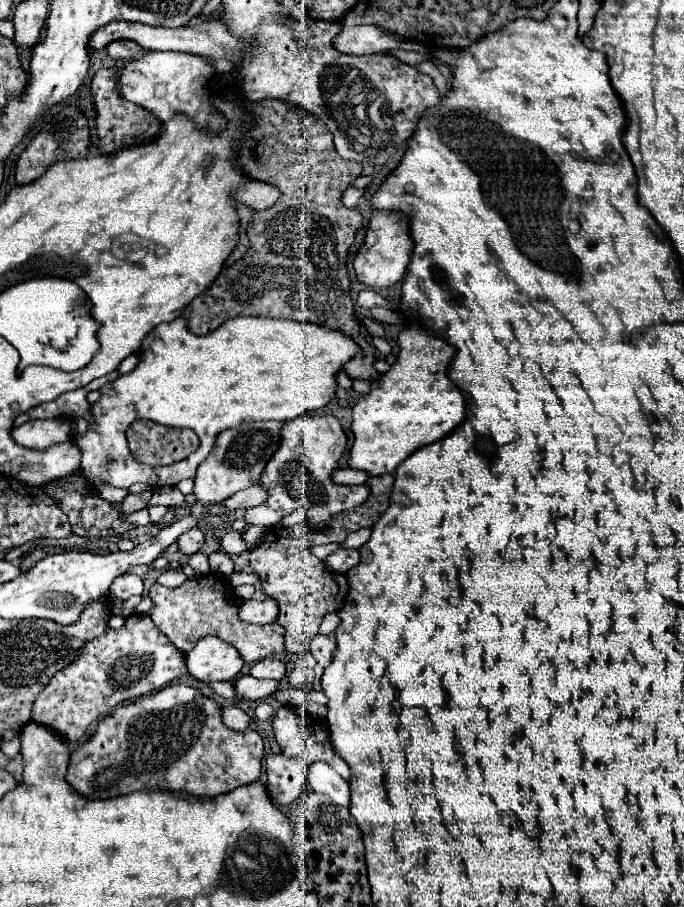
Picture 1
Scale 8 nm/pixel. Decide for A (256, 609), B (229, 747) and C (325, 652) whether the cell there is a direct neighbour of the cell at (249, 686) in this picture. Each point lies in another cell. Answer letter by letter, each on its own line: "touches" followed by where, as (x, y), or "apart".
A: apart
B: apart
C: apart

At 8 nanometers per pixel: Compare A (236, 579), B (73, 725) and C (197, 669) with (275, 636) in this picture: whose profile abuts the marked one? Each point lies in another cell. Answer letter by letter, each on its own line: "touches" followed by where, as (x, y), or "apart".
A: touches (228, 584)
B: touches (165, 635)
C: touches (222, 640)

